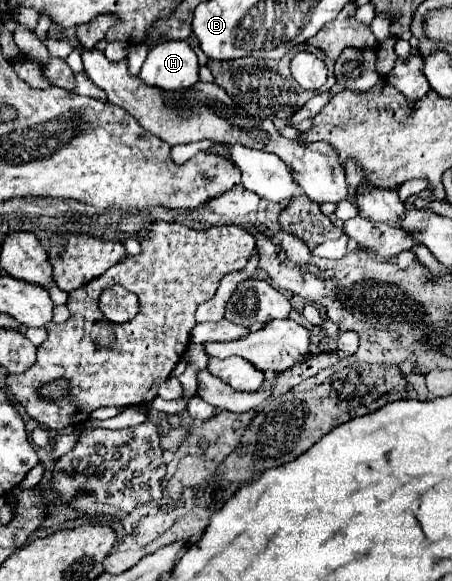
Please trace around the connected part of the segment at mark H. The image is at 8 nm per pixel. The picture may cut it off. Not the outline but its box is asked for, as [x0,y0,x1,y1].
[141,41,199,91]

